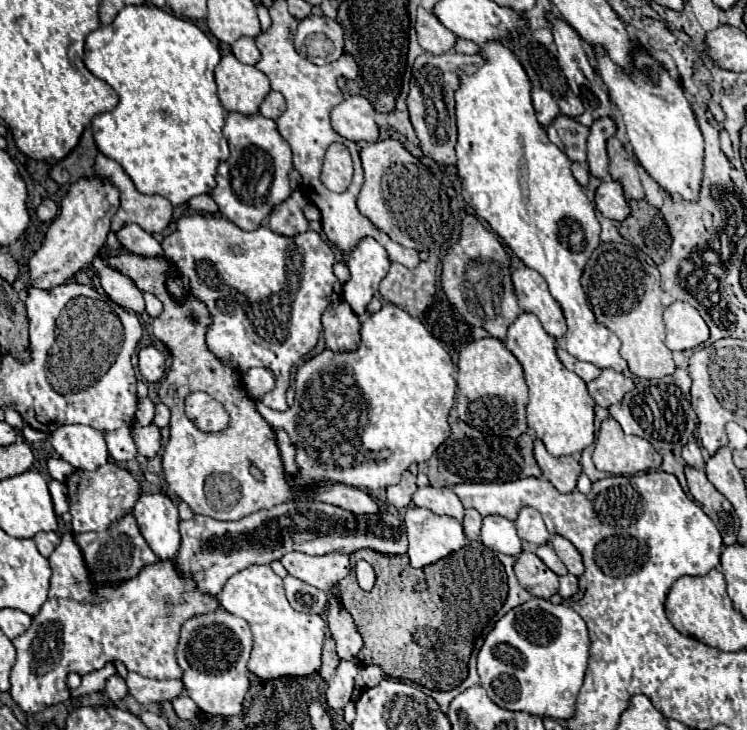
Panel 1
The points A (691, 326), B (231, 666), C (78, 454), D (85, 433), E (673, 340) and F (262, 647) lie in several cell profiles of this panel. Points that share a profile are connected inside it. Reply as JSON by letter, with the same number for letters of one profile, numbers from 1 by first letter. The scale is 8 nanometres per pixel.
{"A":1,"B":2,"C":3,"D":3,"E":1,"F":4}

